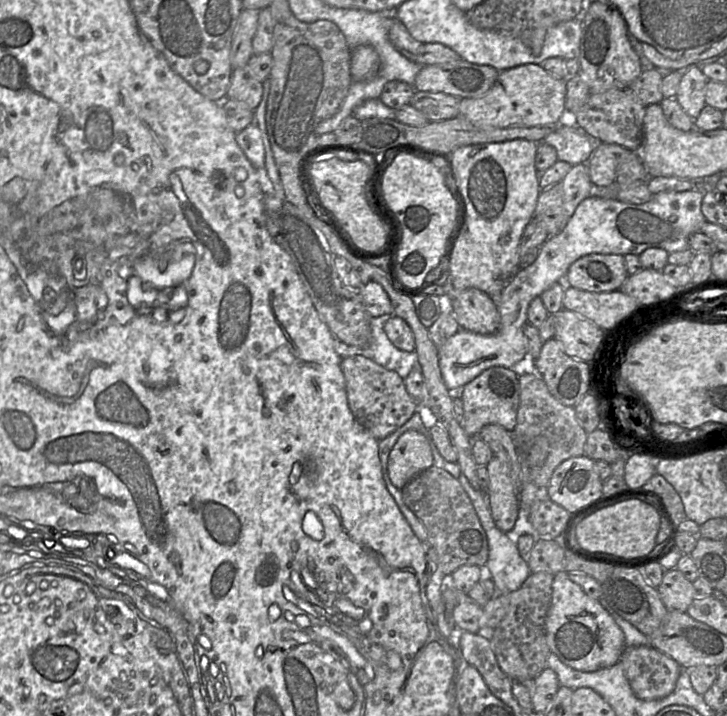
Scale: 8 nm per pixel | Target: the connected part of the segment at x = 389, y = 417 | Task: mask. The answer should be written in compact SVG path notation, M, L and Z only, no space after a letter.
M359 354L343 357L341 368L346 381L347 401L356 420L381 440L404 425L419 408L407 392L404 379L375 361Z

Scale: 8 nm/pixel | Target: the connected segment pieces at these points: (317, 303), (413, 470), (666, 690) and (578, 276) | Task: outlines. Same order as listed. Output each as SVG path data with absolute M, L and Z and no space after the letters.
M265 194L264 196L265 226L273 240L286 251L295 266L295 269L311 298L311 301L331 330L334 337L343 344L351 347L366 347L370 344L372 331L370 327L371 316L368 314L359 289L347 287L339 277L334 265L334 255L330 252L326 242L323 242L305 215L286 199L280 199L276 194Z
M407 430L390 451L388 475L392 484L403 489L413 478L433 466L433 454L426 435Z
M651 645L626 646L620 663L634 694L643 700L657 700L671 694L684 669Z
M588 254L569 267L565 284L589 292L619 290L627 279L624 255Z

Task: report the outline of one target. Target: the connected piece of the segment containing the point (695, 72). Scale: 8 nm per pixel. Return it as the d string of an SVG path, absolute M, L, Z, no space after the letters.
M694 66L682 72L675 98L683 110L694 120L706 105L705 93L708 81L701 66Z

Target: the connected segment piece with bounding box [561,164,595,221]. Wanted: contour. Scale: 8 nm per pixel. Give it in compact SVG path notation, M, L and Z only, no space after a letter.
M587 164L574 165L561 181L563 188L563 207L568 221L579 204L593 195L595 187L590 179Z

